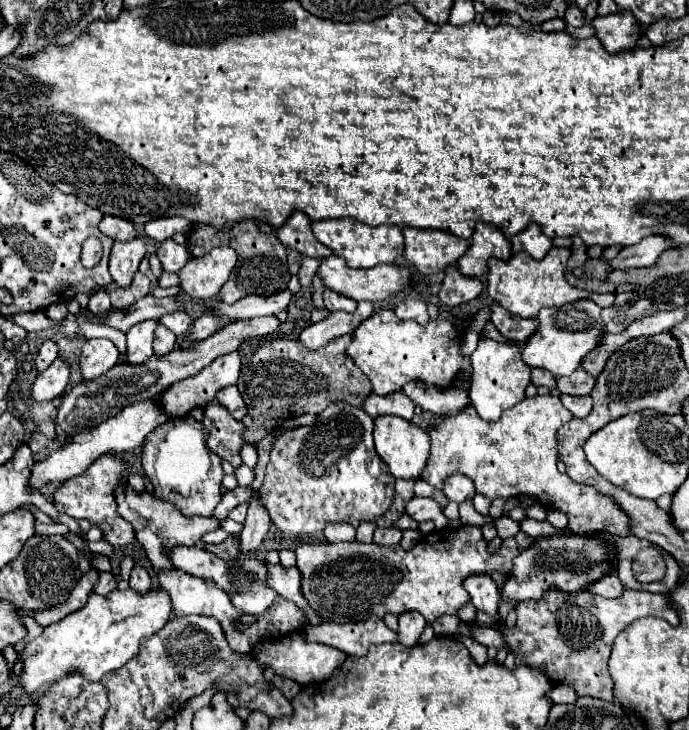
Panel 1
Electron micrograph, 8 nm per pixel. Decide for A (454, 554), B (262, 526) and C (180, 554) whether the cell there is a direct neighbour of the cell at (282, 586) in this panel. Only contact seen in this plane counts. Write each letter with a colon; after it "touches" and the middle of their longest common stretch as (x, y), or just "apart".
A: touches (304, 595)
B: apart
C: touches (265, 582)

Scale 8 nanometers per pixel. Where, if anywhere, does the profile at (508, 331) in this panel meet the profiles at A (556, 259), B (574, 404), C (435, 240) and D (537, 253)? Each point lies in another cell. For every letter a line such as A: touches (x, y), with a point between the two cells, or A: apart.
A: touches (510, 311)
B: apart
C: apart
D: apart

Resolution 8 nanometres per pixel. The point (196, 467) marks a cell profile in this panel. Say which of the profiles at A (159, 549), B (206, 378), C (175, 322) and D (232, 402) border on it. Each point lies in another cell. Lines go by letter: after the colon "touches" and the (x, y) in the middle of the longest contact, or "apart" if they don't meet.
A: touches (178, 509)
B: touches (179, 416)
C: apart
D: apart

